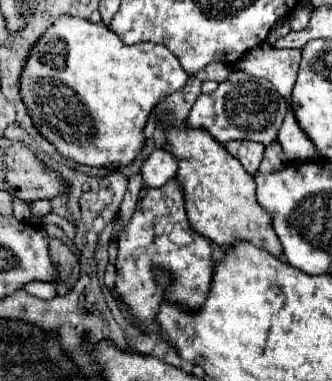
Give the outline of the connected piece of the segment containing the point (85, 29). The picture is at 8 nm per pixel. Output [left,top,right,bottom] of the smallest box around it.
[22,16,190,168]

